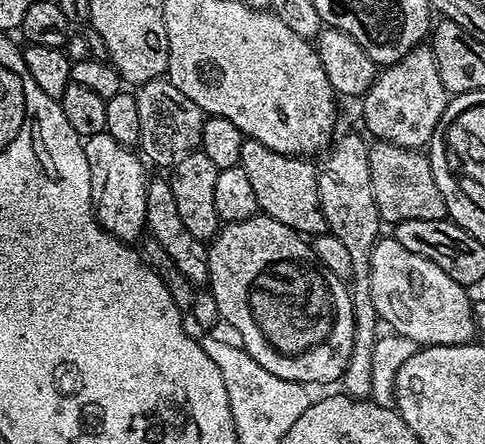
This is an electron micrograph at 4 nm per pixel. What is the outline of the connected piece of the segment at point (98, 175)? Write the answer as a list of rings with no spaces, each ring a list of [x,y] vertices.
[[[106,132],[87,138],[83,144],[86,163],[90,163],[90,195],[96,222],[120,241],[135,242],[135,237],[140,232],[143,234],[148,224],[146,187],[150,177],[149,174],[144,174],[145,162],[129,146],[118,143],[118,139]]]

